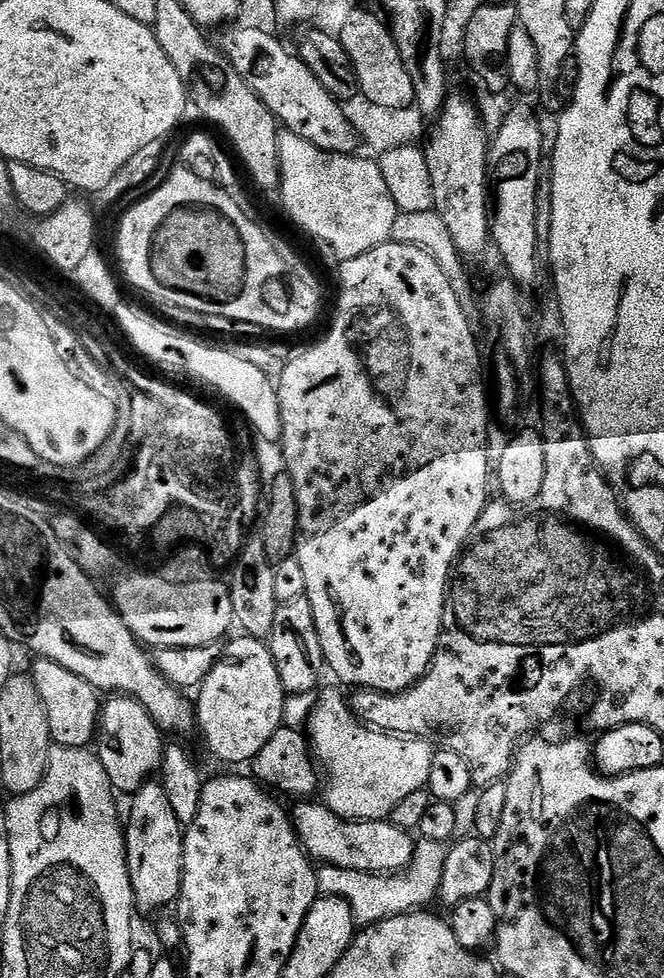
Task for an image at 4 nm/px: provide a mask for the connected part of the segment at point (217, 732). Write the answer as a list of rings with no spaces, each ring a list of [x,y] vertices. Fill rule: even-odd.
[[[237,635],[237,640],[227,641],[228,649],[224,648],[213,669],[199,686],[198,695],[194,700],[194,711],[198,732],[204,735],[208,748],[220,760],[228,764],[244,764],[255,761],[256,755],[274,738],[274,734],[285,723],[284,700],[286,693],[282,686],[282,678],[278,678],[278,666],[274,666],[274,658],[267,643],[255,640],[252,636]]]

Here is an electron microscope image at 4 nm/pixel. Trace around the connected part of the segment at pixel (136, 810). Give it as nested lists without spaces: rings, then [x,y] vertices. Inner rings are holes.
[[[150,778],[136,792],[131,793],[132,805],[126,812],[124,849],[128,859],[128,873],[132,883],[135,907],[144,912],[175,905],[180,896],[184,877],[184,833],[173,807],[166,798],[161,781]]]

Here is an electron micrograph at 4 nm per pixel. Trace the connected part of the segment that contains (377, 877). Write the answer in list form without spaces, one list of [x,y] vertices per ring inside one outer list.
[[[420,840],[416,852],[403,874],[377,874],[375,872],[355,872],[341,868],[321,867],[316,874],[317,889],[325,896],[337,896],[350,902],[357,925],[367,926],[404,916],[407,912],[423,909],[431,900],[437,899],[442,882],[442,870],[446,868],[448,848],[438,842]]]

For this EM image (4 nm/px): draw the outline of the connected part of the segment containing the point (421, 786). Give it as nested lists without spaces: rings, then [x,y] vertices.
[[[328,688],[315,697],[316,705],[308,716],[307,739],[310,741],[310,752],[318,765],[319,771],[328,775],[328,781],[323,781],[323,803],[327,804],[334,814],[344,820],[388,820],[402,798],[406,794],[414,794],[427,789],[430,778],[430,762],[434,751],[434,744],[428,738],[416,738],[408,734],[389,734],[378,732],[362,724],[352,713],[352,705],[340,692]]]

